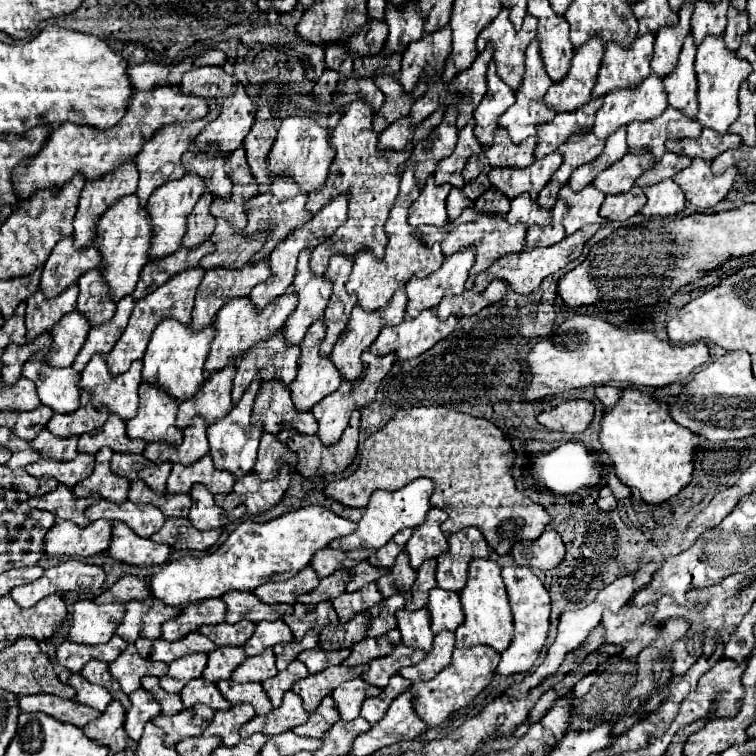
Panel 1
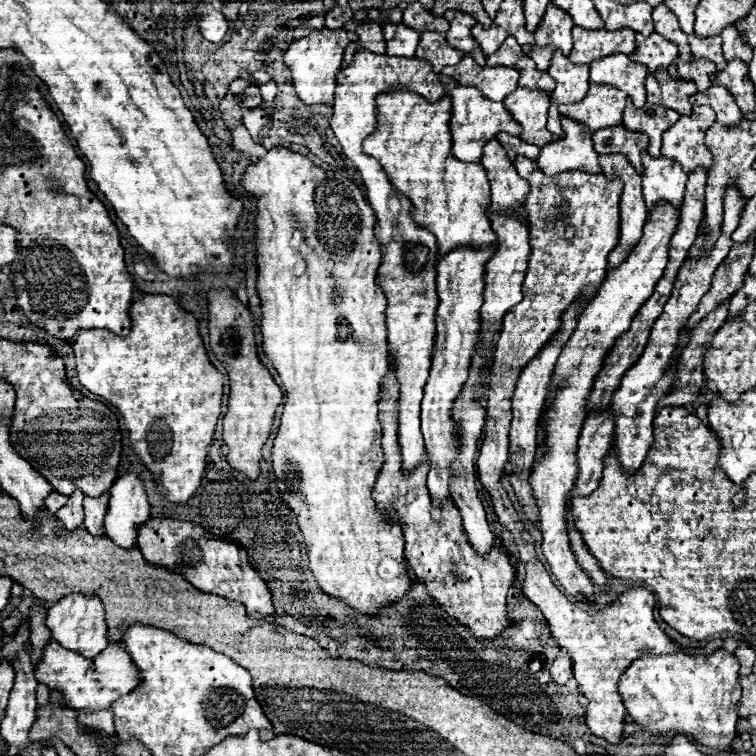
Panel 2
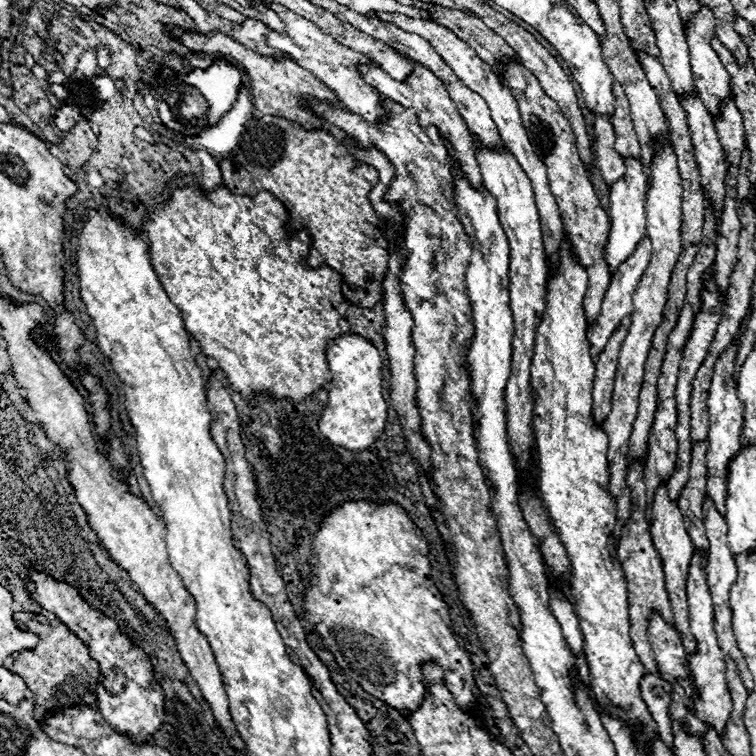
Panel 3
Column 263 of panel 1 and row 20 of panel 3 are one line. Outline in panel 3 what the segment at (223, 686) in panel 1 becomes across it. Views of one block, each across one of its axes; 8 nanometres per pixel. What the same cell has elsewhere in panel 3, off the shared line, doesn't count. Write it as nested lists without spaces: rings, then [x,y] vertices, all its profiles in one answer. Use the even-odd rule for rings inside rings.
[[[702,6],[698,12],[694,12],[686,24],[686,40],[688,40],[688,50],[690,50],[690,64],[692,64],[692,76],[694,76],[694,84],[696,90],[700,94],[700,98],[704,100],[704,104],[708,106],[710,114],[716,116],[718,112],[718,104],[728,98],[732,94],[730,88],[730,74],[726,72],[726,68],[722,66],[718,54],[714,52],[710,40],[714,36],[714,12],[708,10],[708,6]]]

